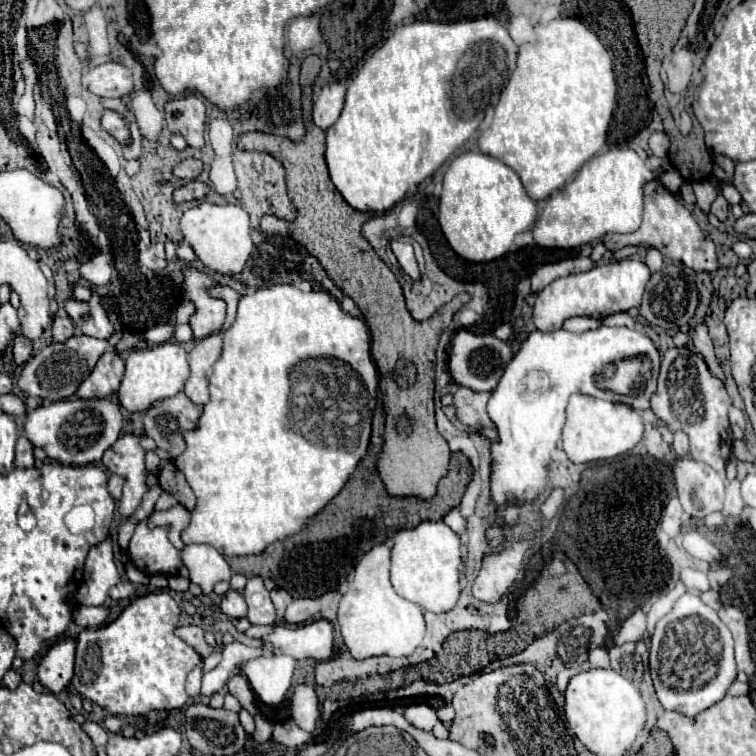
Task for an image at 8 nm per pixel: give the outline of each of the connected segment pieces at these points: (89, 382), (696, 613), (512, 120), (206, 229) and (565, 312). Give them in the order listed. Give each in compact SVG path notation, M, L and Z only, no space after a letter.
M107 350L99 358L89 378L79 386L77 396L79 398L103 398L103 396L115 394L121 384L123 372L125 372L125 360L119 354L115 354L115 350Z
M683 594L675 608L655 624L649 672L661 706L691 718L719 702L737 678L731 632L699 596Z
M557 18L539 30L535 42L519 46L517 68L501 92L491 126L479 136L479 150L511 166L519 174L527 194L533 200L543 200L571 180L577 170L601 150L607 140L615 100L617 84L611 56L597 34L585 28L577 18Z
M199 204L189 208L181 218L181 230L185 240L195 250L197 258L203 262L205 268L223 276L235 276L243 270L251 250L251 228L249 228L249 214L235 204Z
M627 258L611 264L597 264L587 272L557 278L537 294L533 308L533 322L541 332L553 332L559 330L563 322L573 316L589 316L595 320L597 318L603 320L611 314L627 312L629 308L639 306L649 278L651 272L639 258Z

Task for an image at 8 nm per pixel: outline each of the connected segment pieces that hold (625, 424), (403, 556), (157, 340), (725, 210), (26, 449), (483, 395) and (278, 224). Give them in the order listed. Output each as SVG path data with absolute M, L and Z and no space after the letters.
M571 394L567 406L567 422L563 426L563 450L575 464L613 458L629 452L643 436L641 414L627 406L605 402L587 394Z
M421 522L417 528L399 530L395 534L395 544L393 544L393 554L391 554L391 584L399 596L419 604L421 608L429 612L443 614L443 612L449 612L457 604L461 596L461 582L459 582L461 566L463 566L461 538L445 522Z
M159 324L159 326L151 328L151 330L147 330L143 336L145 336L145 340L149 344L163 344L163 342L167 342L171 338L171 334L173 334L173 328L169 324Z
M721 194L715 198L715 202L711 206L711 214L715 214L721 222L727 218L727 214L729 214L729 202Z
M19 436L17 448L15 448L15 468L31 468L33 466L33 444Z
M459 388L453 394L453 406L455 406L457 420L469 428L475 428L477 432L481 432L483 428L495 430L495 424L491 422L487 414L489 396L491 392L473 392L469 388Z
M265 214L261 218L260 227L267 234L283 234L283 232L287 234L289 232L289 222L281 222L281 218L271 216L271 214Z

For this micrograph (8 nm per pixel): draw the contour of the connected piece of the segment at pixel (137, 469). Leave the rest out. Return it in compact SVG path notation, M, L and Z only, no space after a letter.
M125 432L113 446L109 446L101 458L101 464L121 478L125 478L123 484L123 496L119 500L119 514L123 518L131 518L135 510L139 508L143 494L149 490L147 486L147 468L145 468L145 450L141 446L139 434Z

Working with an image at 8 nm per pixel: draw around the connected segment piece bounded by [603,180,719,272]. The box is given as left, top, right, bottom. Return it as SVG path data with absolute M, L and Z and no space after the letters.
M651 180L645 184L645 208L643 208L643 222L639 230L633 234L607 234L603 238L603 244L607 250L615 252L625 246L655 246L661 250L663 256L671 260L681 260L687 268L693 268L695 272L715 272L719 268L717 250L711 238L703 234L691 212L657 180Z

